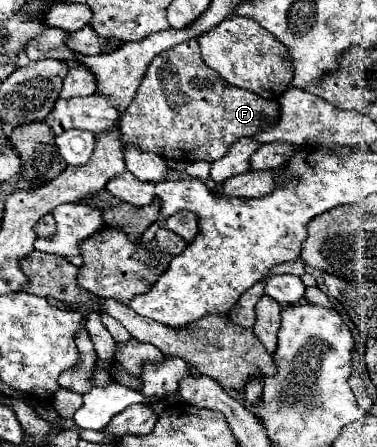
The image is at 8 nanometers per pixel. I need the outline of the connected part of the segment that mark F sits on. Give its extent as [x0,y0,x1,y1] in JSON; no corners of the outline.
[120,39,280,161]

